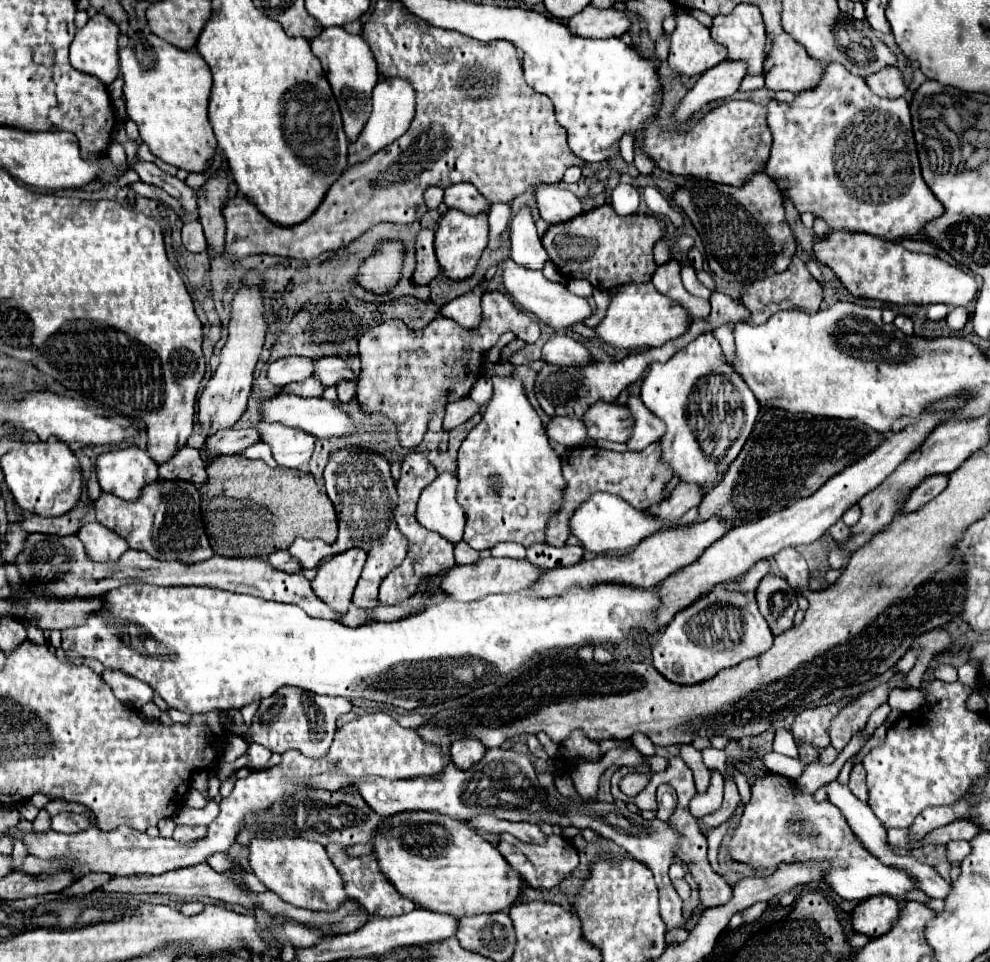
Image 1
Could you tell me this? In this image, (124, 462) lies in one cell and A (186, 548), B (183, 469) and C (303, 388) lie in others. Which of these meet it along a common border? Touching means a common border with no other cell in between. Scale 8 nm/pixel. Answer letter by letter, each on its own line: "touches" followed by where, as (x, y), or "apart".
A: touches (129, 500)
B: touches (158, 473)
C: apart

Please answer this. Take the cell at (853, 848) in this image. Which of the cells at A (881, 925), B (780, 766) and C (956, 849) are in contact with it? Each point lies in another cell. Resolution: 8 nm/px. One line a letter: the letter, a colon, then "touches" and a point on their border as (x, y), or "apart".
A: touches (875, 895)
B: touches (782, 775)
C: apart

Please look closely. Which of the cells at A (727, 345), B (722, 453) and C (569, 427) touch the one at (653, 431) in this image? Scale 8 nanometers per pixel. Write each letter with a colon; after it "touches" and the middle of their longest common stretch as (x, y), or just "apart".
A: apart
B: touches (655, 415)
C: apart

